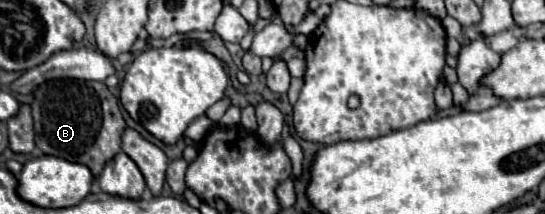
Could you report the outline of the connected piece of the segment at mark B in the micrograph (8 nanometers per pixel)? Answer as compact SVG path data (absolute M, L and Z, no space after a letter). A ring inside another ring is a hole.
M71 78L43 82L33 92L31 108L35 122L35 146L43 154L81 162L89 166L93 174L99 174L105 162L121 150L125 120L121 116L117 98L103 82L85 82Z

